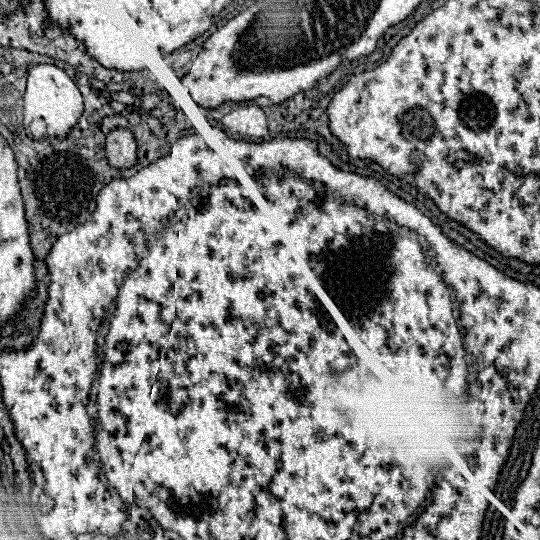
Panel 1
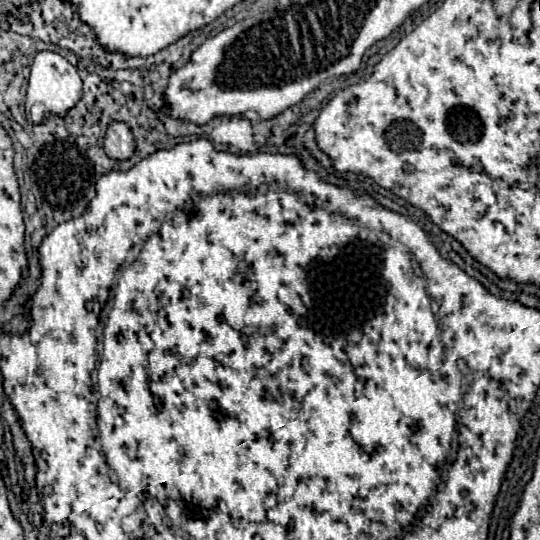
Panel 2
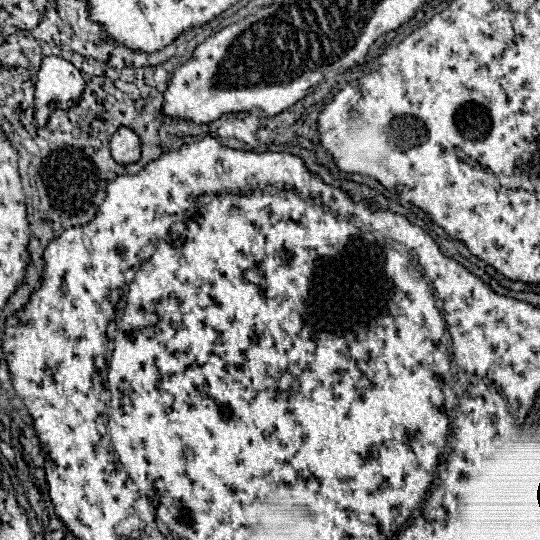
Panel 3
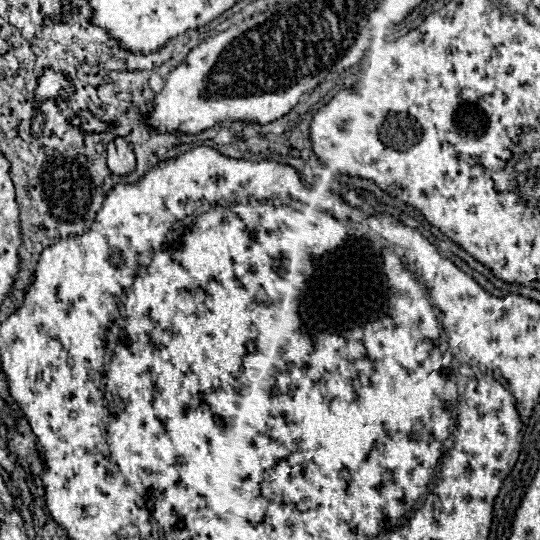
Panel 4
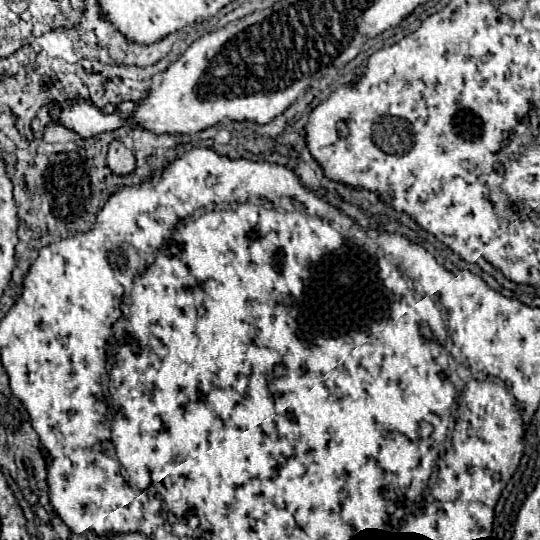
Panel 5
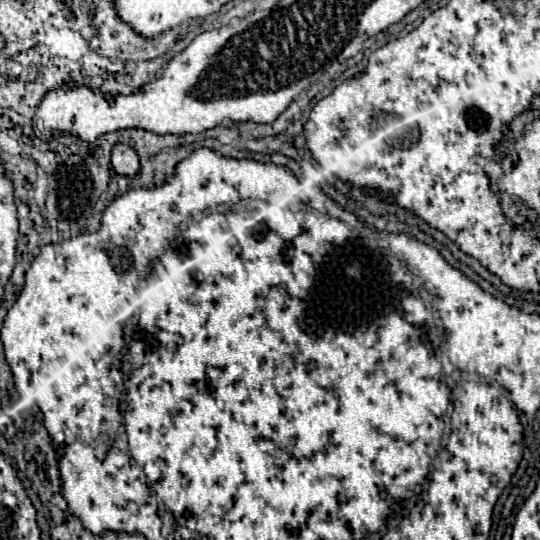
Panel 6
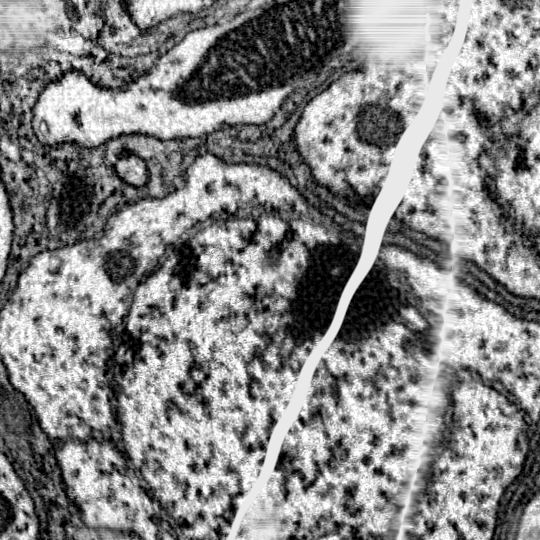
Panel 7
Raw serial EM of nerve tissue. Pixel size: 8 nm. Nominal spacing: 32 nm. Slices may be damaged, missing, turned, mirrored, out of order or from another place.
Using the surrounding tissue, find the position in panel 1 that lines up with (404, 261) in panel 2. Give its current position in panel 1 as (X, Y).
(412, 250)

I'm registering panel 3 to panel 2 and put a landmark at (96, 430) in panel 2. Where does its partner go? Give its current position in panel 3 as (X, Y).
(103, 428)

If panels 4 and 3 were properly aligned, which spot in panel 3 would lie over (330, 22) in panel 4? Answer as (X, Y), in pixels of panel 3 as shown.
(335, 15)

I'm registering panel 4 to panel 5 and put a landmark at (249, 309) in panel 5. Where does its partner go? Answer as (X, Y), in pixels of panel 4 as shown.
(250, 312)

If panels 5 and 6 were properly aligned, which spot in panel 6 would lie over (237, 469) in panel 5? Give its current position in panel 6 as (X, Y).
(234, 471)

